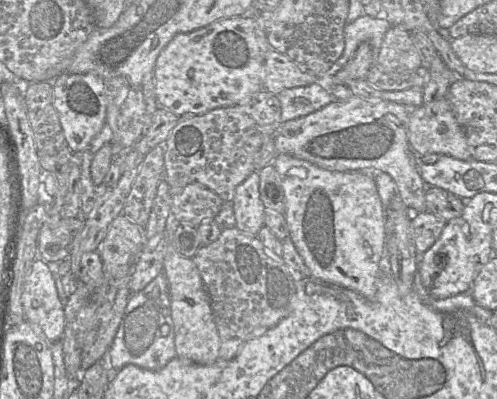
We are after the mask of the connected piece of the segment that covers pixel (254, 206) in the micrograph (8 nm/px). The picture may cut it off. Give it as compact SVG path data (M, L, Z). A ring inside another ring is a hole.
M251 173L235 189L232 203L236 227L247 235L257 236L264 226L265 206L260 199L260 174Z

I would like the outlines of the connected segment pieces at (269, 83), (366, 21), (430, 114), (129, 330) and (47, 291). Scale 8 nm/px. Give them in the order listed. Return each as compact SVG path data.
M271 49L264 60L265 79L263 89L278 94L284 89L308 86L318 78L298 66L286 55Z
M366 14L347 23L344 27L344 50L340 58L329 69L329 77L346 65L362 42L368 42L371 45L373 65L375 65L384 35L391 27L391 24L384 17L370 17Z
M447 97L410 109L408 142L413 152L419 157L437 153L463 161L473 159L465 133L457 121Z
M164 272L157 275L144 289L131 294L108 354L115 370L121 370L128 364L160 370L177 356L169 283Z
M43 259L33 262L21 299L25 319L37 326L49 342L61 340L65 328L64 304Z

